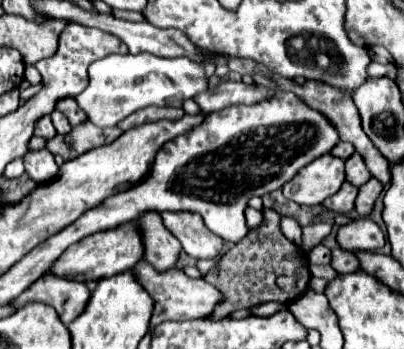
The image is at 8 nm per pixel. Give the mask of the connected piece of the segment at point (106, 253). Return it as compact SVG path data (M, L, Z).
M127 222L117 228L91 234L91 236L83 238L81 242L73 244L71 248L67 248L67 252L61 256L61 260L57 260L57 264L51 266L49 272L57 274L57 276L67 276L67 278L73 278L79 282L99 280L103 276L113 276L113 274L135 268L135 264L141 258L143 258L143 240L141 240L139 228L135 222Z

